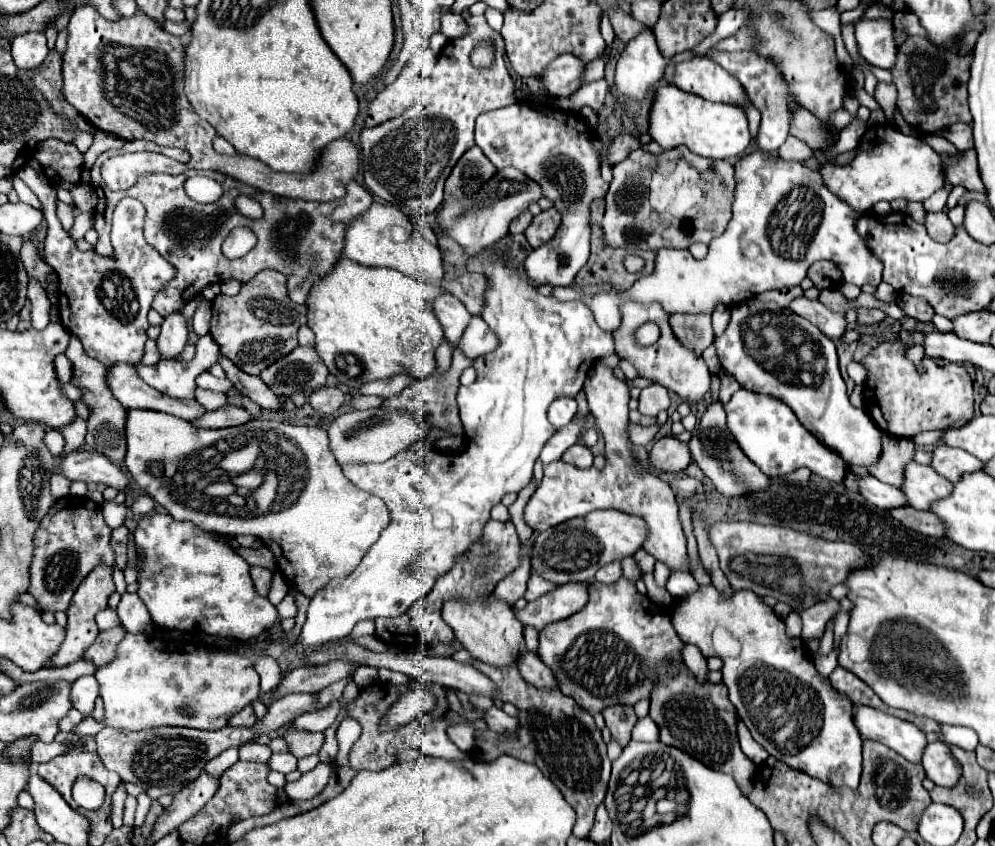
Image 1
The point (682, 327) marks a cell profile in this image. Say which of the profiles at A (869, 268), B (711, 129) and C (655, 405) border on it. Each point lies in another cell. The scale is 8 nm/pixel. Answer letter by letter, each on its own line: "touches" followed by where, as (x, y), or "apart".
A: touches (689, 313)
B: apart
C: apart

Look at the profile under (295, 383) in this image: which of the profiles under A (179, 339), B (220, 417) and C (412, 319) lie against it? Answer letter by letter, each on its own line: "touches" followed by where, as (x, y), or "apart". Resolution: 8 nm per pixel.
A: apart
B: apart
C: touches (322, 360)

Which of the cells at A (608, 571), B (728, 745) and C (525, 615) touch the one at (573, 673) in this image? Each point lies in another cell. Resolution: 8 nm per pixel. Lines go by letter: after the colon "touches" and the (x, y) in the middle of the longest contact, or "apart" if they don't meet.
A: touches (610, 582)
B: touches (654, 686)
C: touches (572, 614)

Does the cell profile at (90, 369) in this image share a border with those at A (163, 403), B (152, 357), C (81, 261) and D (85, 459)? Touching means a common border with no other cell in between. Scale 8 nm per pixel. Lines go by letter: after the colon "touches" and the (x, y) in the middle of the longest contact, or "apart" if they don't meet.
A: touches (113, 393)
B: apart
C: touches (88, 354)
D: touches (104, 455)

